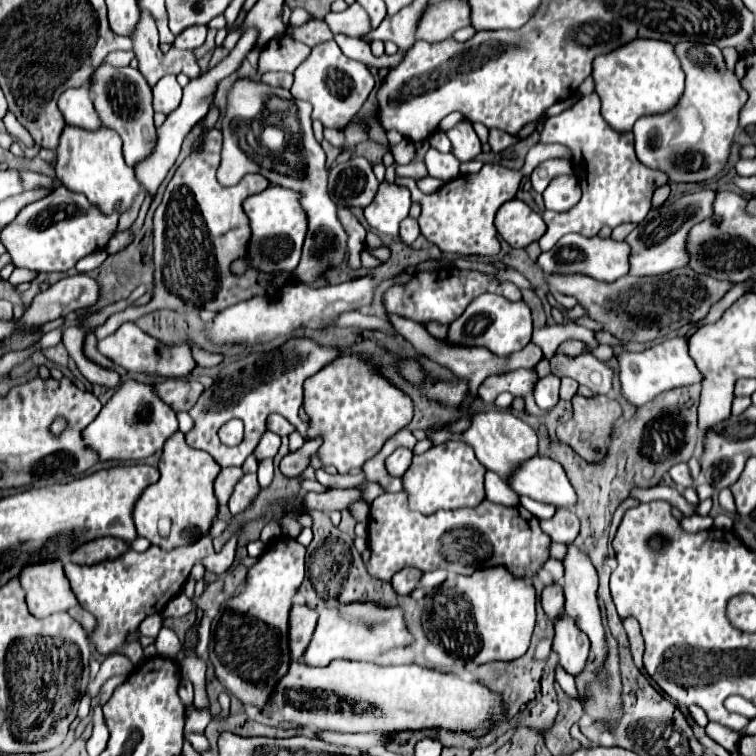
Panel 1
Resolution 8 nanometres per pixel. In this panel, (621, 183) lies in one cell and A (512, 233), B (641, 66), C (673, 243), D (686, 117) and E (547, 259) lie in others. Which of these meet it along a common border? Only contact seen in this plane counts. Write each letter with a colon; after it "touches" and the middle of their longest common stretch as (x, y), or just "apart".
A: touches (545, 227)
B: touches (606, 120)
C: touches (645, 216)
D: touches (645, 164)
E: touches (567, 234)

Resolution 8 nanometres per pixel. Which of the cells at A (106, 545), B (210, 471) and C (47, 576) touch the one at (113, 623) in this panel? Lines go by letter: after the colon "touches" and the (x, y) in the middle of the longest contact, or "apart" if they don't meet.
A: touches (97, 562)
B: touches (179, 546)
C: touches (71, 588)

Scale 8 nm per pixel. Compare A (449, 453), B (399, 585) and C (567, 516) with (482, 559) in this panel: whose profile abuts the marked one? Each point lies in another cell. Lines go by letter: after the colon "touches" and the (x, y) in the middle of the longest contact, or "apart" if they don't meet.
A: touches (437, 510)
B: touches (403, 568)
C: touches (544, 531)

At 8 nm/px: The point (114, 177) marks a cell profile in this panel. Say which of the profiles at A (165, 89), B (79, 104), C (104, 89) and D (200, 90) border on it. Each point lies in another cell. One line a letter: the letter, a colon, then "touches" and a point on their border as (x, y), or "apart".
A: apart
B: touches (82, 127)
C: touches (121, 143)
D: touches (136, 178)

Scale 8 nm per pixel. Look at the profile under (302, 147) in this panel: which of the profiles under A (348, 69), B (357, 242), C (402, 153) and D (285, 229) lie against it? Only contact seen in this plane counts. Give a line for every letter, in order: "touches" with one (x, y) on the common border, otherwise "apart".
A: touches (304, 100)
B: touches (344, 232)
C: apart
D: touches (306, 218)

